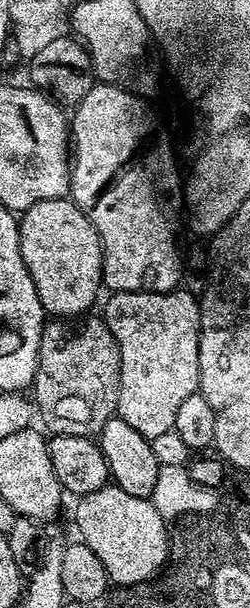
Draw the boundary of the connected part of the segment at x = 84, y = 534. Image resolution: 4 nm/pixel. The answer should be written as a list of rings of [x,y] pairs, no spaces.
[[[113,484],[88,492],[77,499],[74,522],[78,525],[77,537],[104,564],[115,587],[135,586],[149,582],[166,566],[168,561],[168,522],[156,512],[149,498],[131,496],[124,488]]]

